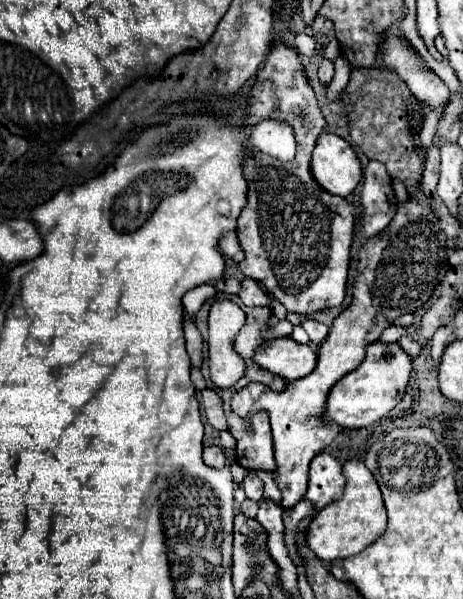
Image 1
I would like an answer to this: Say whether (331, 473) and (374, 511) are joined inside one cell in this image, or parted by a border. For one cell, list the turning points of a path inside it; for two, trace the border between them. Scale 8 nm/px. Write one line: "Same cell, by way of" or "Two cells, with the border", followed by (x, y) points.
Two cells, with the border (315, 512), (341, 499), (343, 496), (344, 486), (346, 485), (343, 462)

